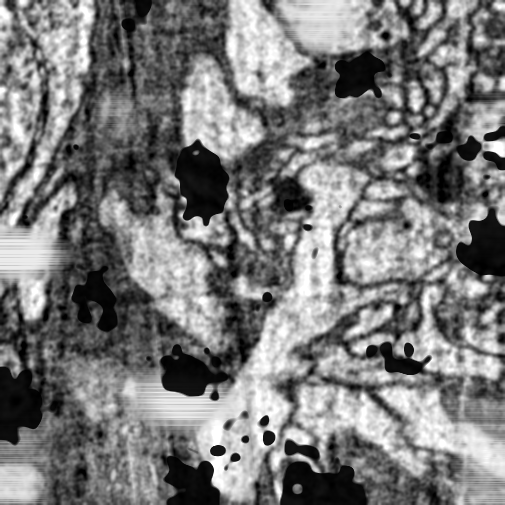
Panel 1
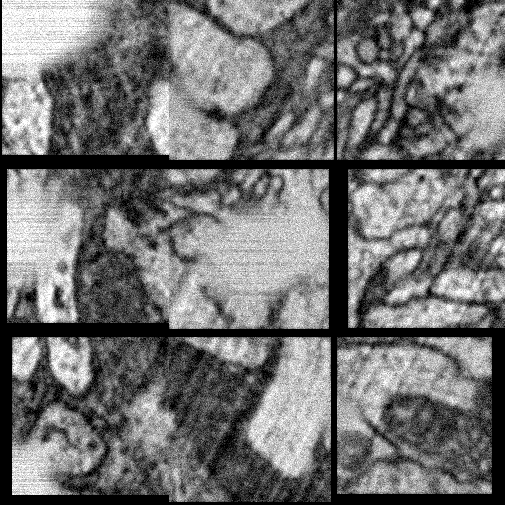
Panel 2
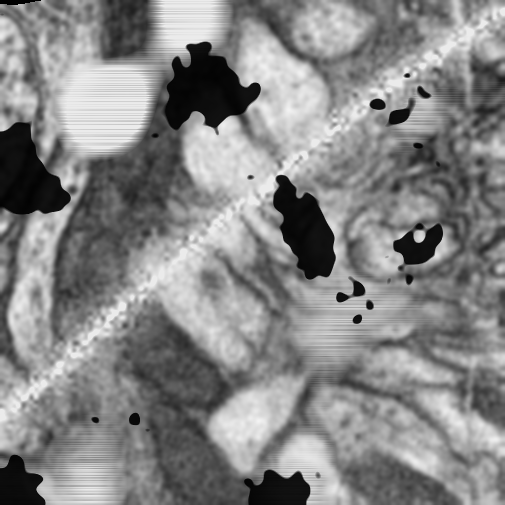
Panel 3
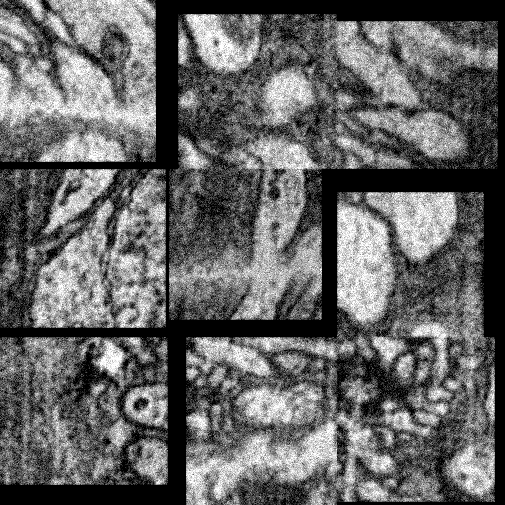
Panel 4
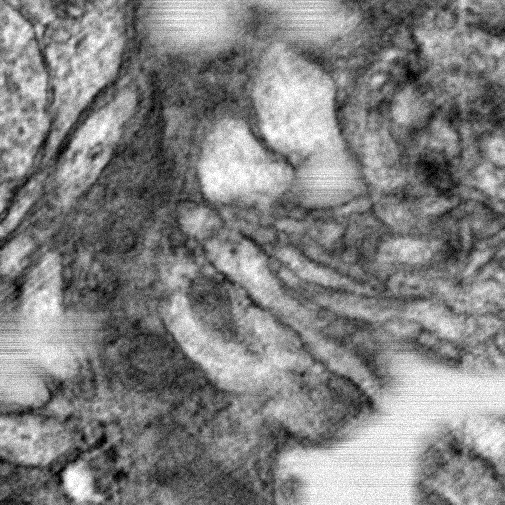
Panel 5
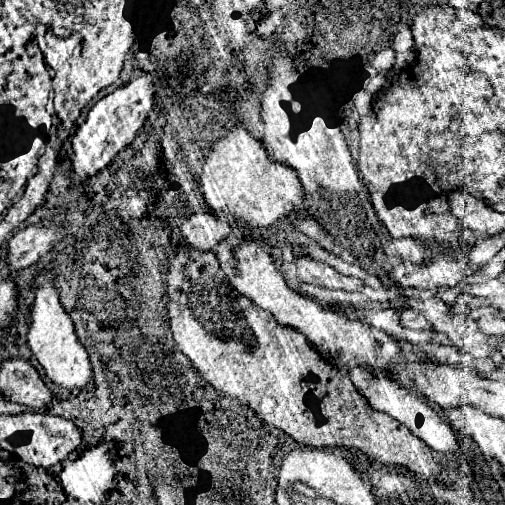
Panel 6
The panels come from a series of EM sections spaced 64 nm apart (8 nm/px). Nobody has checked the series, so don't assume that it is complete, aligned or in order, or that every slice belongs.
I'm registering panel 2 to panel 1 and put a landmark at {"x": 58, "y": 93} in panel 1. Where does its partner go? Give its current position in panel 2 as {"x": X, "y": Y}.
{"x": 20, "y": 144}

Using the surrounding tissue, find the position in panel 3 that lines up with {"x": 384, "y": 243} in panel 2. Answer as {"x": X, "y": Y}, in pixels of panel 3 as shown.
{"x": 374, "y": 283}

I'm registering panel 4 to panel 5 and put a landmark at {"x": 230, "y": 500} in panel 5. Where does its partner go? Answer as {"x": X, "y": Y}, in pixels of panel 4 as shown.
{"x": 304, "y": 23}

